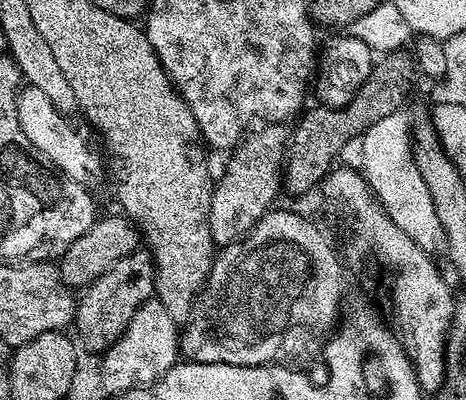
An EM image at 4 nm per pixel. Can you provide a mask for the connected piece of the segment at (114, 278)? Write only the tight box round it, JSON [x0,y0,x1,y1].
[74,247,156,354]

